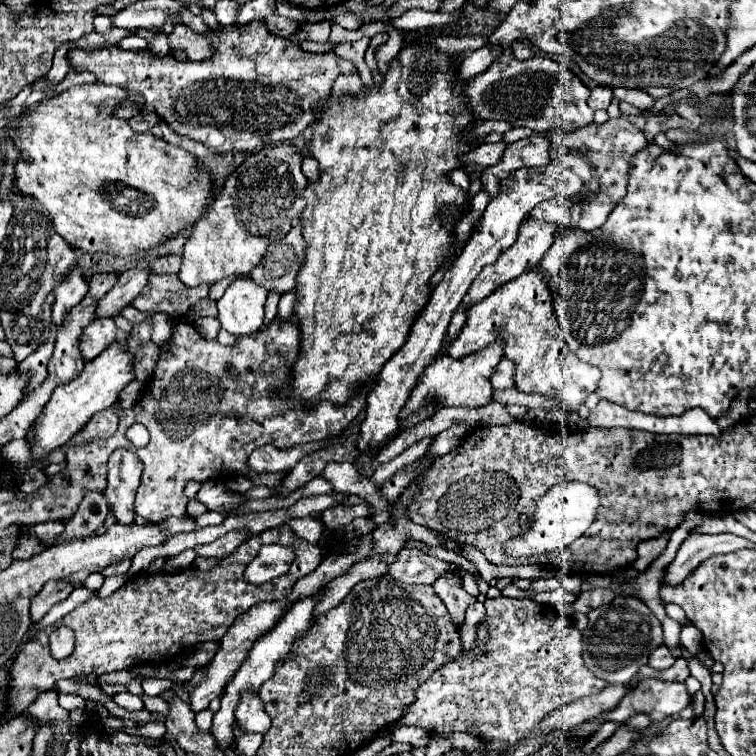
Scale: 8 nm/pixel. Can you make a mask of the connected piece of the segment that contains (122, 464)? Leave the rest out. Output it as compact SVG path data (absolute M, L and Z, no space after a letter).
M115 450L109 456L109 472L107 472L107 504L113 510L117 522L133 524L133 498L141 478L141 462L135 452Z

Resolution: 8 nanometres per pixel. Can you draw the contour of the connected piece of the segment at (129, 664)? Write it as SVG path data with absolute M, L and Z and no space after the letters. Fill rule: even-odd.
M283 524L265 530L263 534L251 536L247 542L243 542L243 546L239 546L239 550L235 550L235 554L223 558L213 570L203 572L191 566L179 572L139 574L129 578L111 596L89 598L85 604L63 616L57 624L47 626L33 640L21 646L17 658L9 666L9 686L5 694L7 706L1 720L11 720L23 714L41 692L51 690L59 680L87 674L99 676L123 668L129 670L141 662L169 660L185 648L207 640L219 642L239 614L247 612L249 606L257 602L283 598L295 586L295 582L313 572L321 560L323 556L317 544L297 538L291 526ZM265 544L283 544L295 548L295 560L291 562L287 574L255 586L243 580L243 570ZM59 626L67 626L75 632L75 650L67 660L55 660L49 654L49 634Z

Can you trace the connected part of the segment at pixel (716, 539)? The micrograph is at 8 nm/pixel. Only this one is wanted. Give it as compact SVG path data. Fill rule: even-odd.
M689 534L689 538L679 546L673 562L665 566L661 584L683 582L685 576L699 566L699 562L715 554L727 554L741 548L755 548L755 544L735 534Z

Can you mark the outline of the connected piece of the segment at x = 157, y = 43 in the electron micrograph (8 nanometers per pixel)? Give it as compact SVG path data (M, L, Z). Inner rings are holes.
M165 32L155 34L155 36L149 40L149 48L147 48L147 50L149 50L149 52L153 52L153 54L159 54L159 58L161 58L163 54L169 54L167 34L165 34Z

